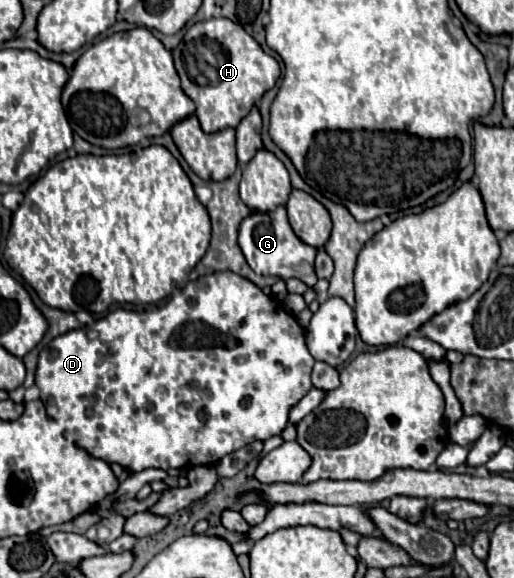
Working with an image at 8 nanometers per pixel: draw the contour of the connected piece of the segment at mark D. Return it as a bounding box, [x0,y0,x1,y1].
[35,270,315,472]

